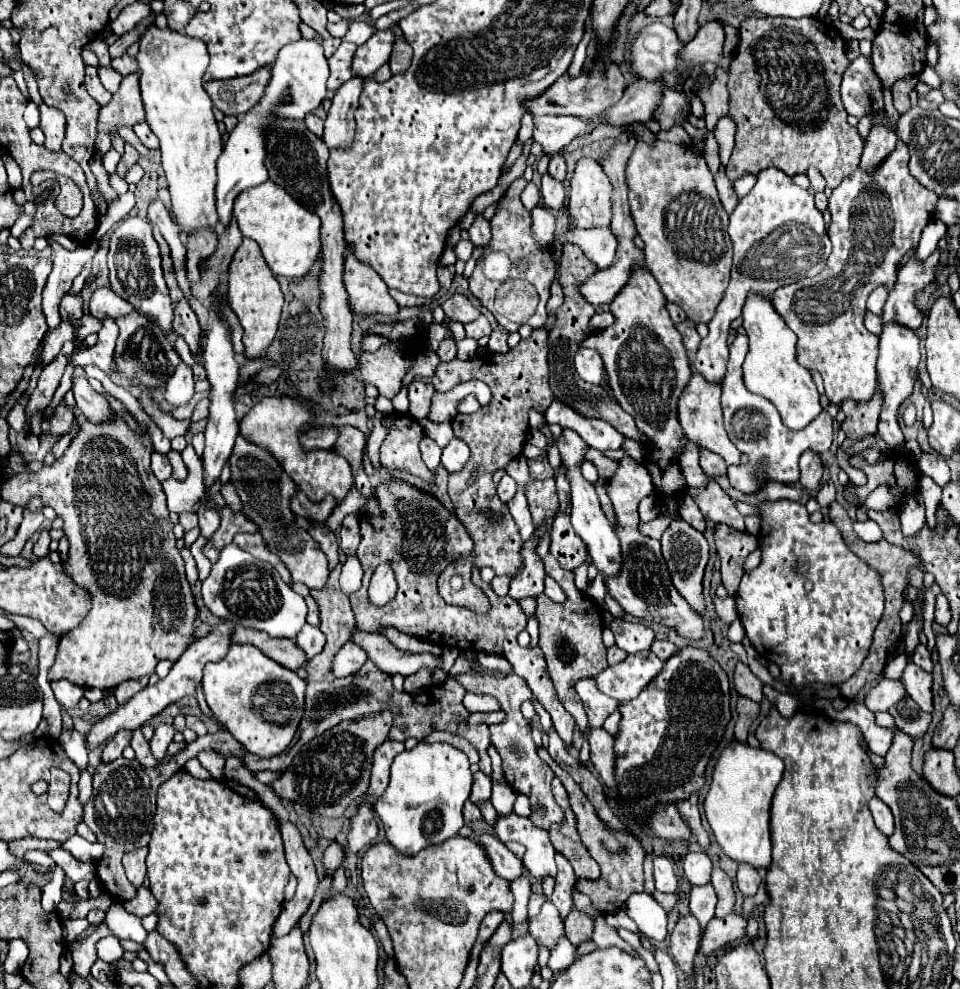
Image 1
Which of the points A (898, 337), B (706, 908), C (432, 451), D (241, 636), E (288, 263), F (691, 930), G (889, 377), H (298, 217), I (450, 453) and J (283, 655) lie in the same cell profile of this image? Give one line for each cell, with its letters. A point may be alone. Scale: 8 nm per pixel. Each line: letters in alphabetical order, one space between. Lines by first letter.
A G
B
C
D J
E H
F
I

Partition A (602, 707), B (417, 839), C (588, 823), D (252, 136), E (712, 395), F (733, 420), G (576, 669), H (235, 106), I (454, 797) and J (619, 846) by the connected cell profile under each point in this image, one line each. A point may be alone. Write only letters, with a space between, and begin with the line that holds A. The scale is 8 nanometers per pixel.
A
B I
C J
D
E
F
G
H

